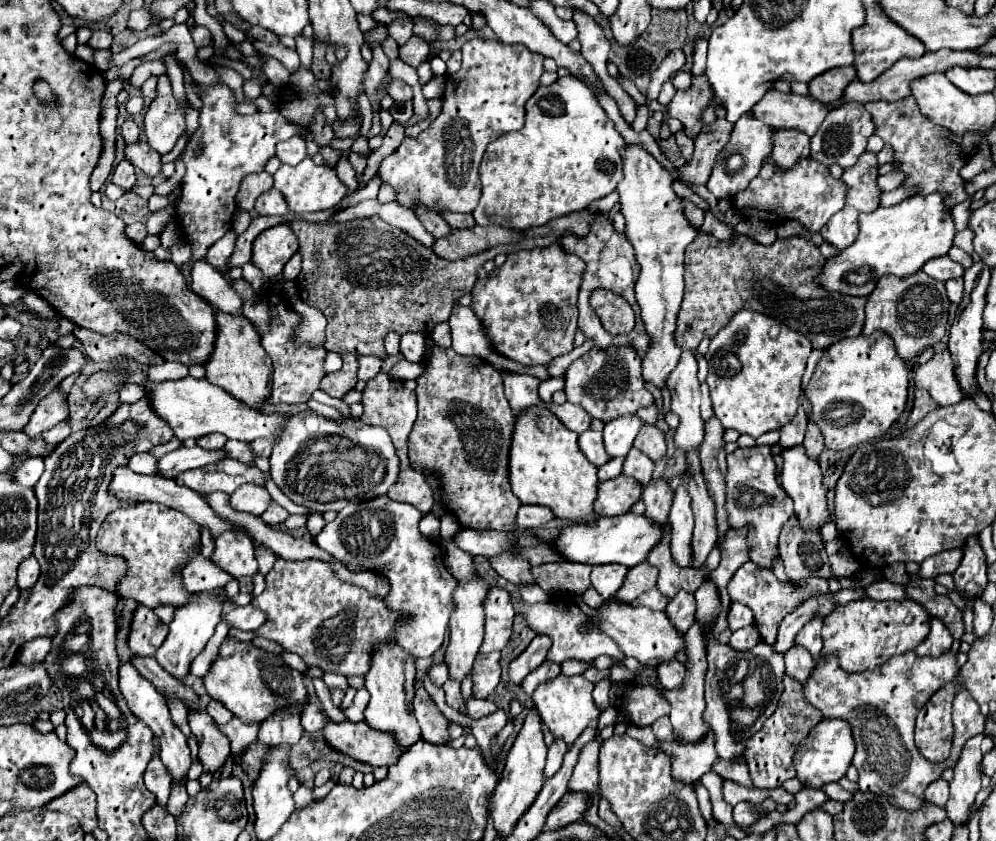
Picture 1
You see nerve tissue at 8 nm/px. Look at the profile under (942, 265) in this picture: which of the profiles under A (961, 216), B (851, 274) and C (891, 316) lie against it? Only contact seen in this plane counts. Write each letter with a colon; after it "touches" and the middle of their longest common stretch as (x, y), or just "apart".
A: apart
B: touches (931, 258)
C: touches (931, 276)

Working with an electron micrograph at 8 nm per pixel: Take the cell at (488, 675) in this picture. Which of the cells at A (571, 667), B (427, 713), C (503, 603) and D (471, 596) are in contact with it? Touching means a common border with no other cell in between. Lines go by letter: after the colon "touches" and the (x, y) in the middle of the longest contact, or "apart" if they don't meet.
A: apart
B: apart
C: touches (490, 652)
D: touches (474, 664)

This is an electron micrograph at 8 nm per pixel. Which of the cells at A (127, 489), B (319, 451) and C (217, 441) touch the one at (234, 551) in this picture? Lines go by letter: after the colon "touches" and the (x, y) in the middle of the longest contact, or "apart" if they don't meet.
A: touches (228, 530)
B: apart
C: apart

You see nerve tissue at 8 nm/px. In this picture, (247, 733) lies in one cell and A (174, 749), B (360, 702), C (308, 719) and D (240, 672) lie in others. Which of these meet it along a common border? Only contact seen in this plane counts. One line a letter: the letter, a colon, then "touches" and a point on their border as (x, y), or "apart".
A: apart
B: apart
C: apart
D: touches (244, 721)

